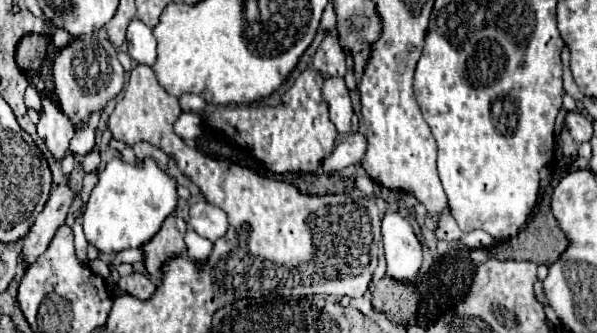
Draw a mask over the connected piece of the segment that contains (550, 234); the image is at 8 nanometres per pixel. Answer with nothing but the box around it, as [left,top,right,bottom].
[489,192,569,264]

